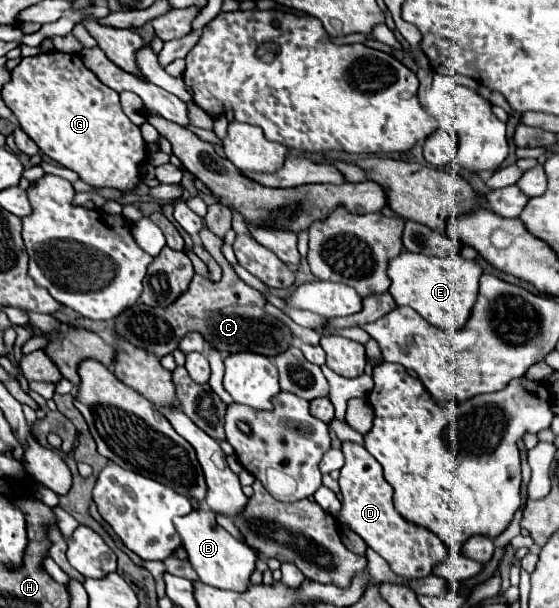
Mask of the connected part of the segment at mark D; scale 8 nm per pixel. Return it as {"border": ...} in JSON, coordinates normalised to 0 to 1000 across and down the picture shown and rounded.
{"border":[[[615,729],[612,742],[619,762],[608,771],[605,788],[612,811],[612,837],[605,840],[601,857],[623,863],[633,877],[640,877],[655,896],[662,896],[669,906],[676,906],[680,916],[694,923],[705,942],[733,952],[769,946],[776,929],[805,916],[798,896],[766,870],[733,863],[708,844],[701,831],[701,801],[687,788],[680,762],[673,762],[669,752],[648,732]]]}

